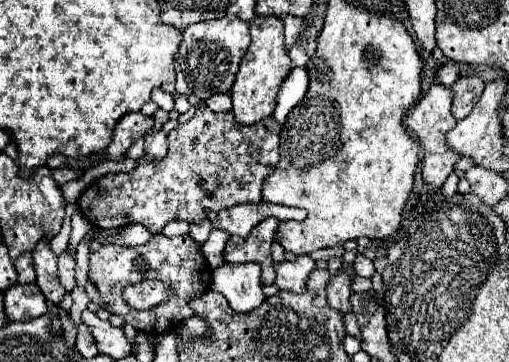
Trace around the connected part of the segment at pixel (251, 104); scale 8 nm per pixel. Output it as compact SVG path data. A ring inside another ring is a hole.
M256 17L250 25L252 43L248 53L244 55L240 69L236 73L232 85L232 113L238 125L252 125L264 117L270 117L276 109L276 95L292 69L292 61L284 51L284 35L282 35L282 21L278 17Z

